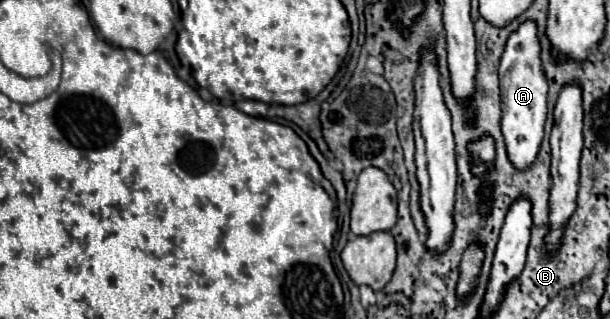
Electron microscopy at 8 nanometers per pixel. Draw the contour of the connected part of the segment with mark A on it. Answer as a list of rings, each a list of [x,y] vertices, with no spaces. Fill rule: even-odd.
[[[524,22],[508,38],[506,50],[500,60],[500,92],[502,92],[502,136],[508,152],[508,160],[516,170],[526,170],[534,164],[546,122],[546,94],[548,82],[540,66],[540,42],[536,36],[536,24]]]

